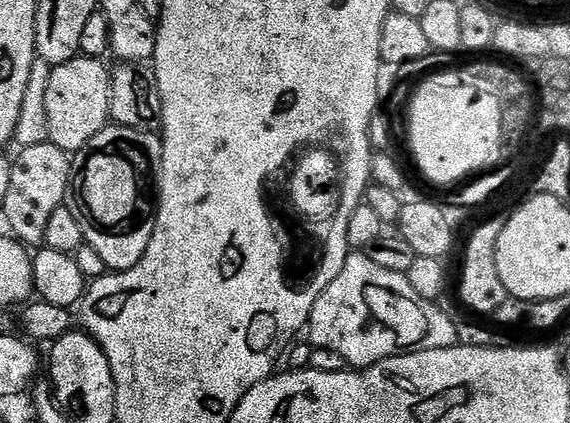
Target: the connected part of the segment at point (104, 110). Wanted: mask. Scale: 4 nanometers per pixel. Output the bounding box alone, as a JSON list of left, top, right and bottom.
[45,56,111,152]

